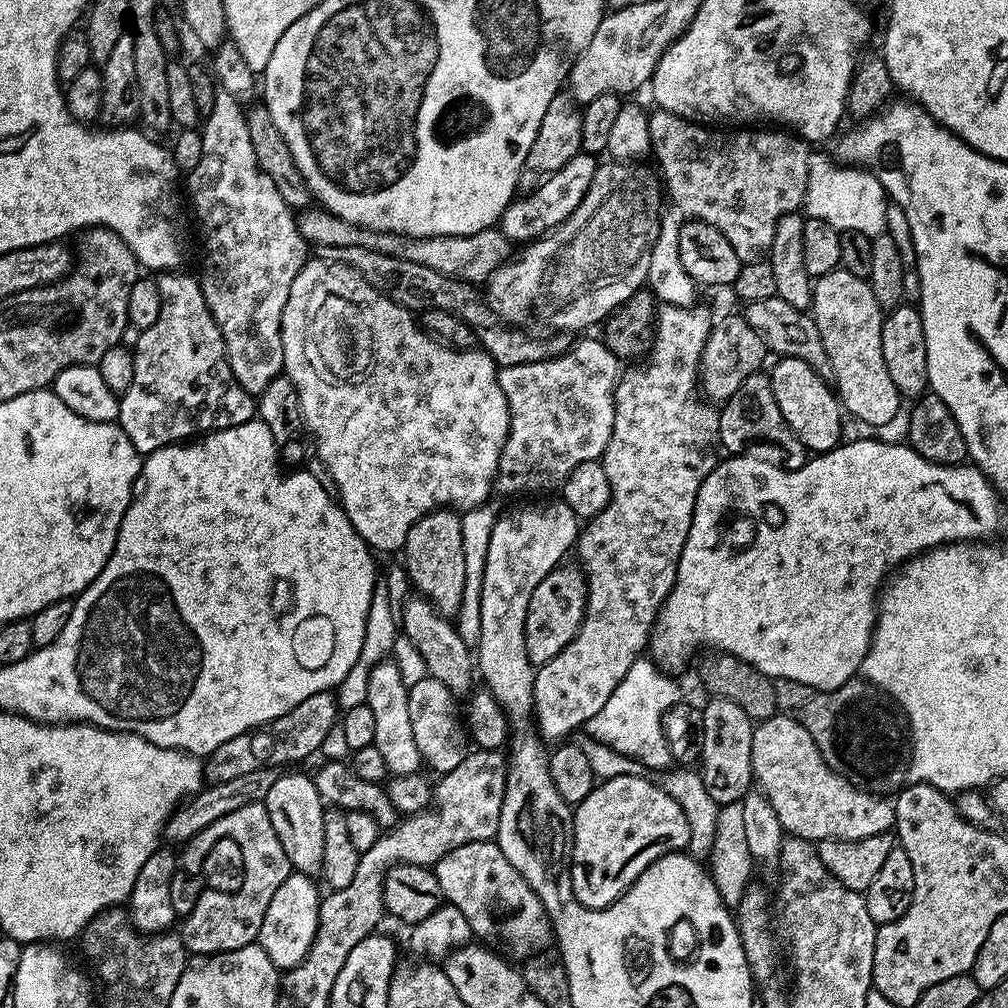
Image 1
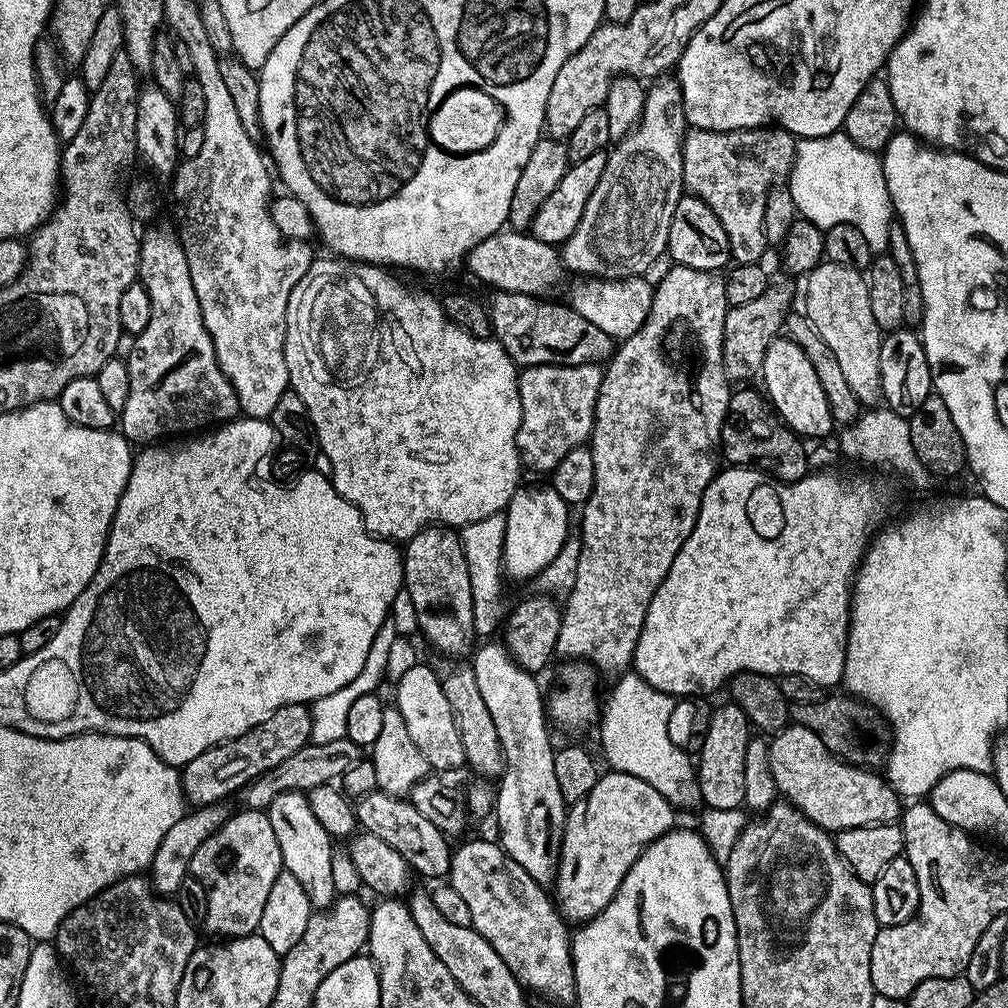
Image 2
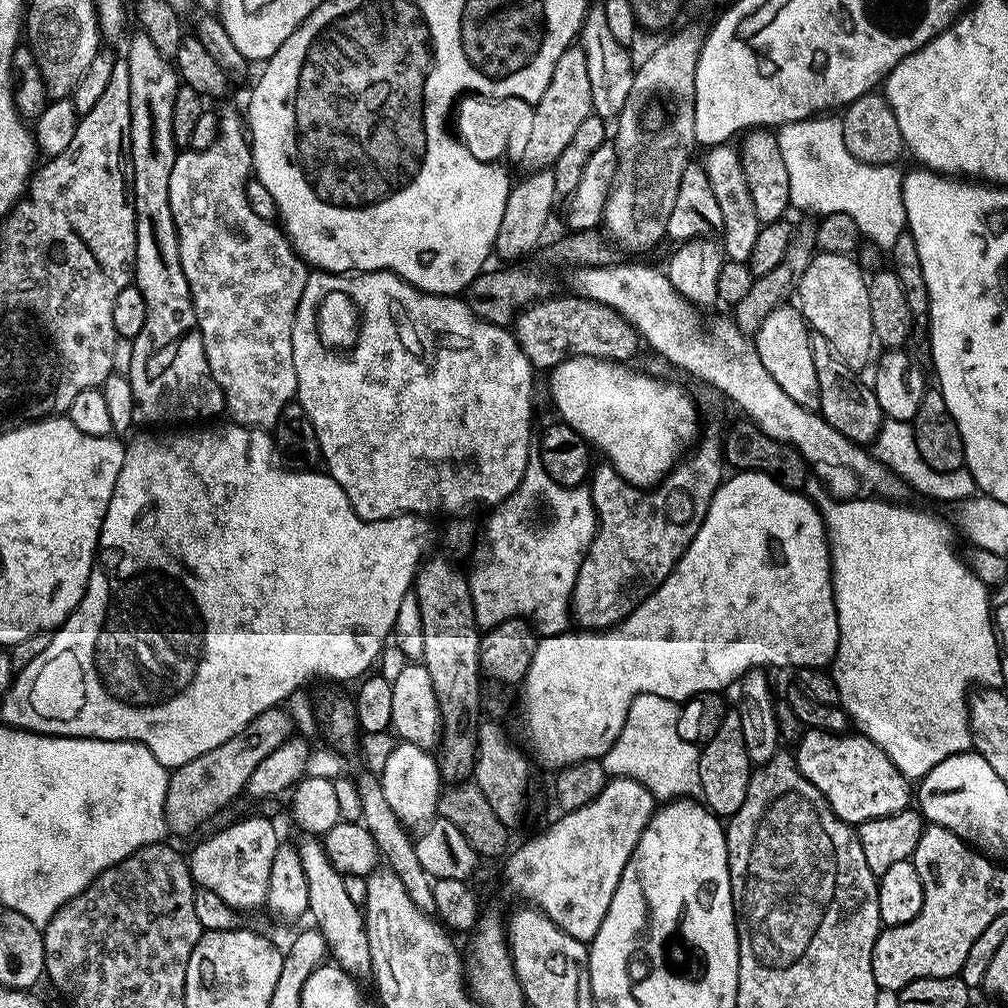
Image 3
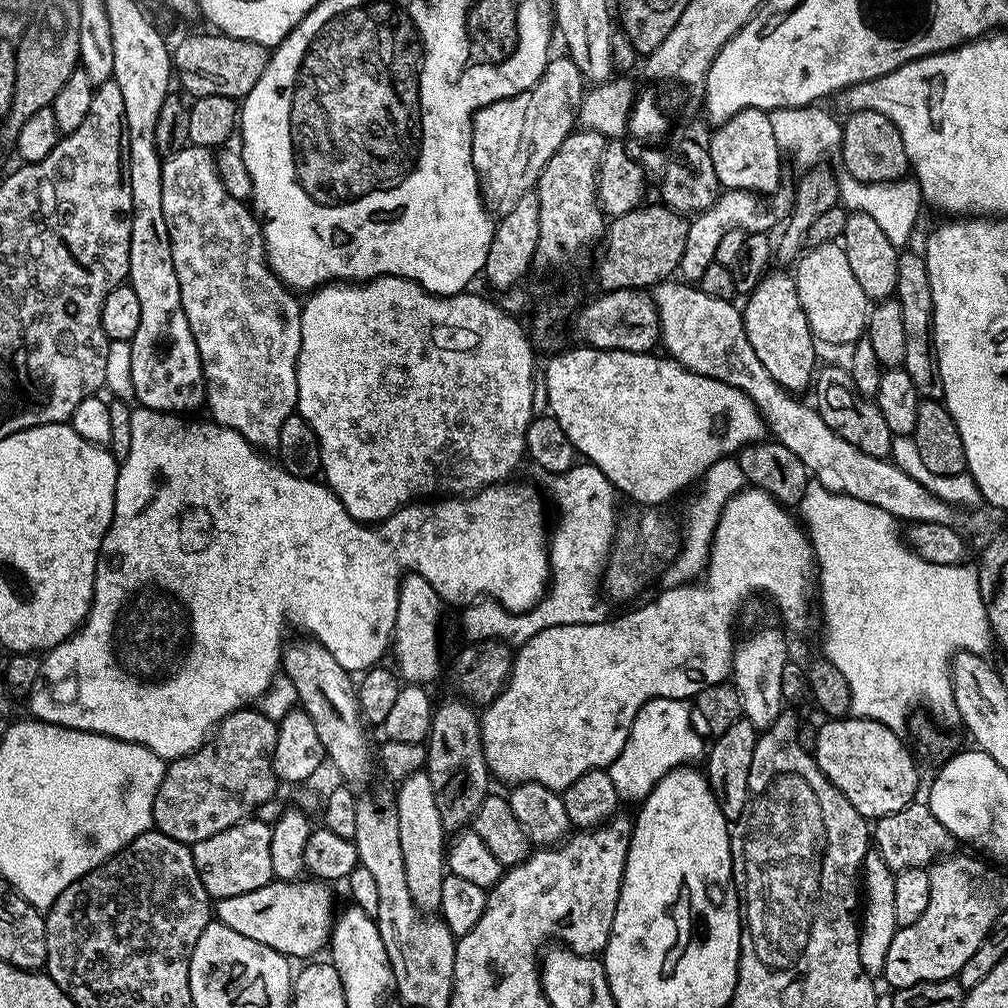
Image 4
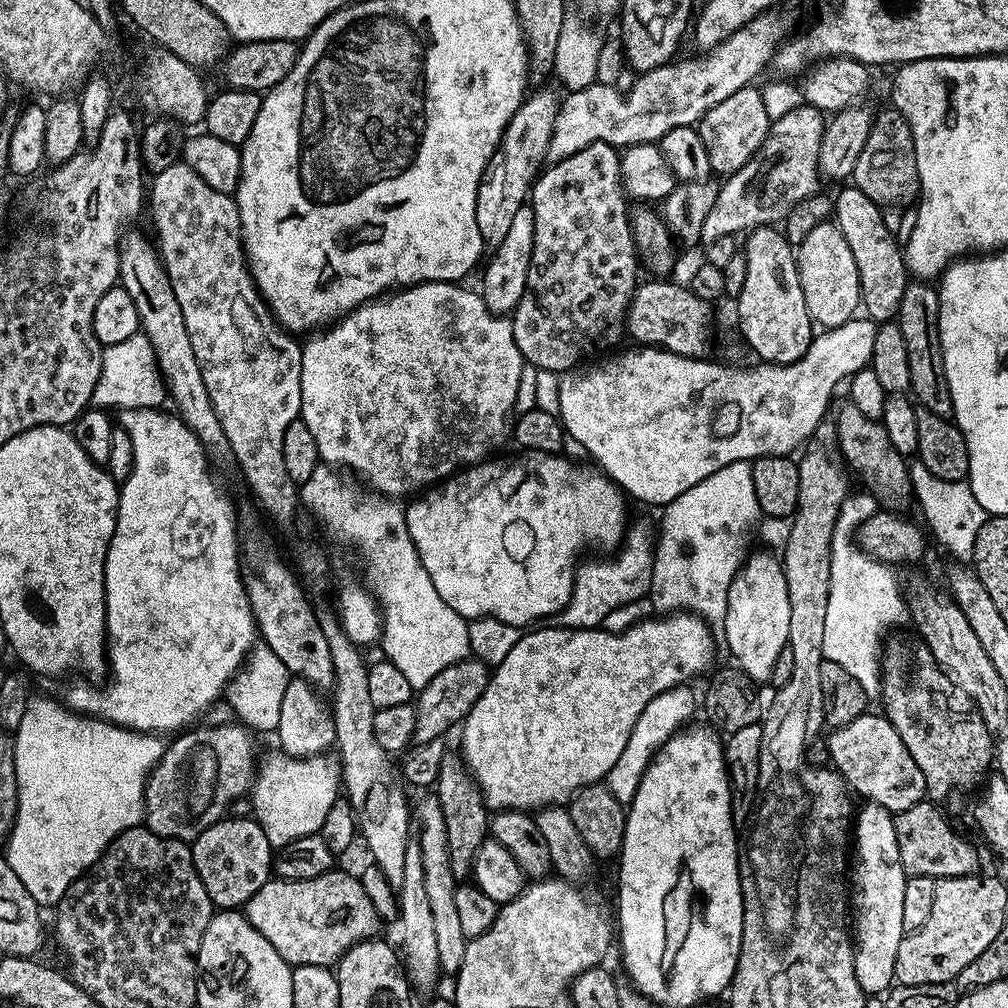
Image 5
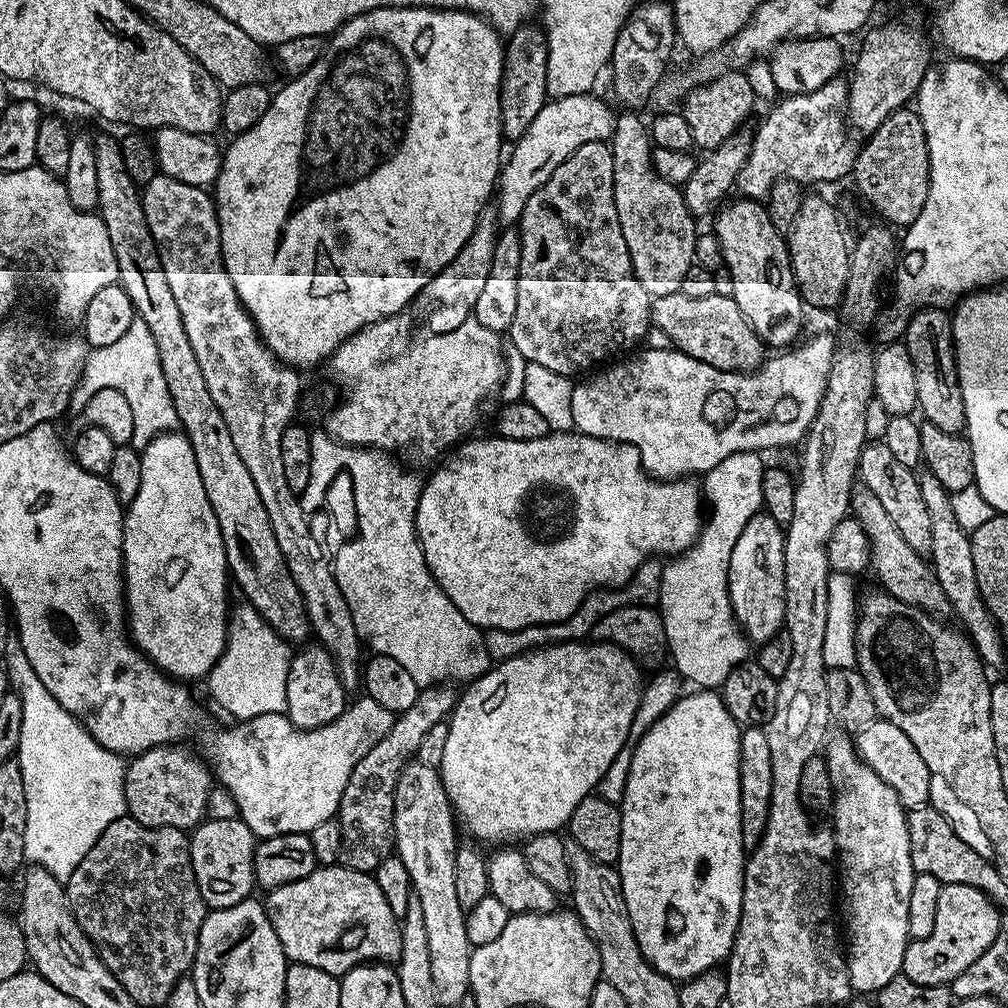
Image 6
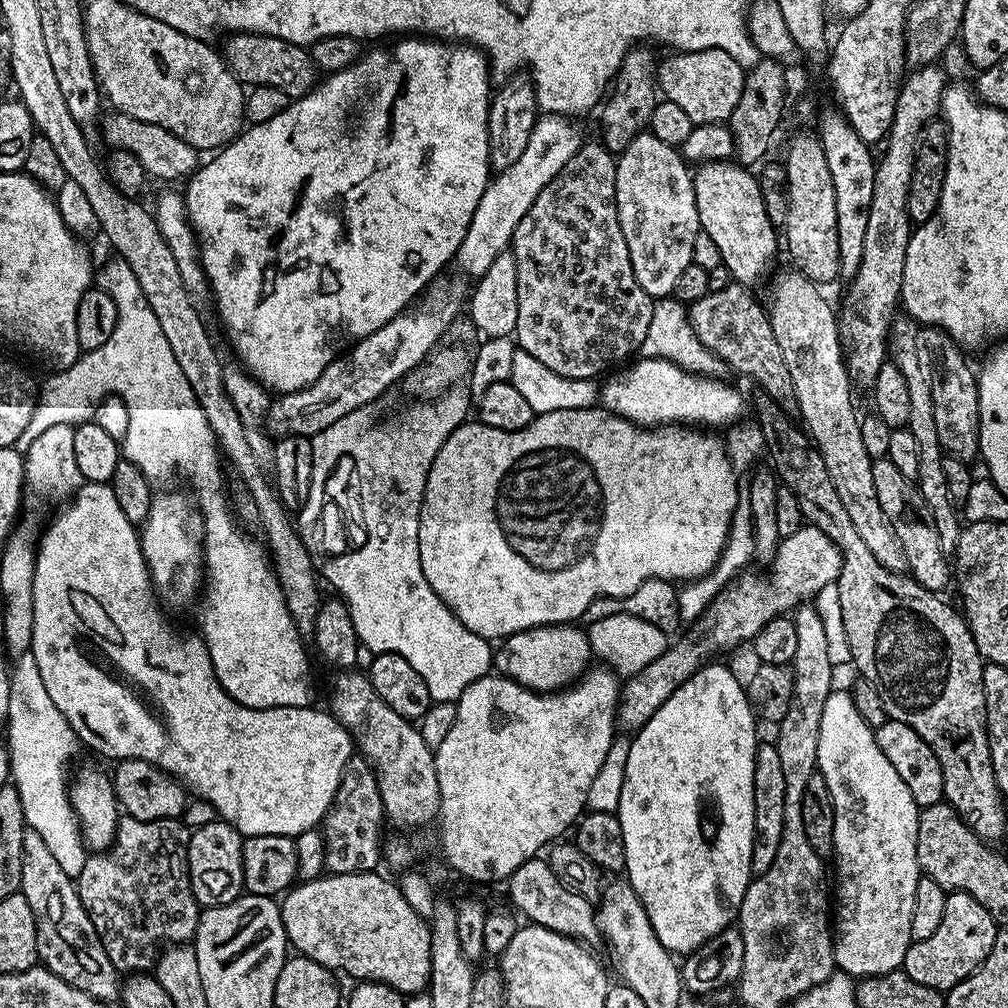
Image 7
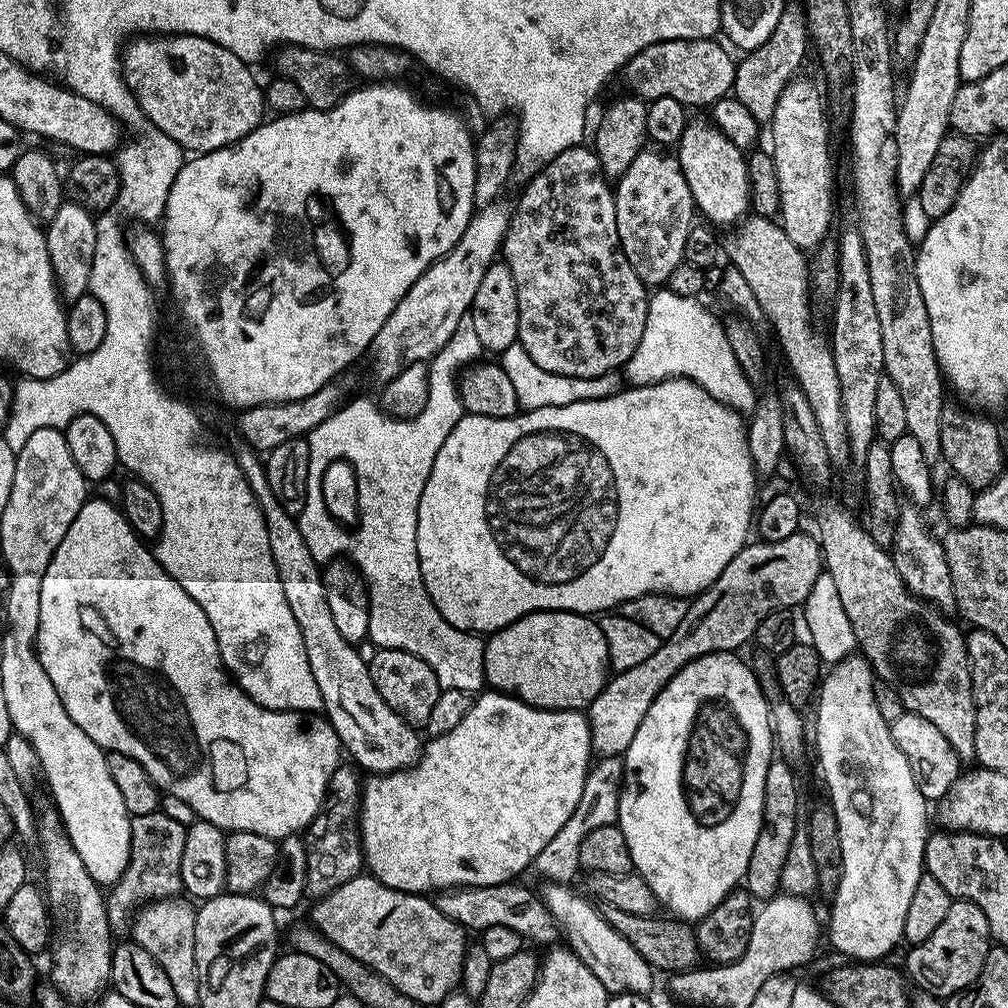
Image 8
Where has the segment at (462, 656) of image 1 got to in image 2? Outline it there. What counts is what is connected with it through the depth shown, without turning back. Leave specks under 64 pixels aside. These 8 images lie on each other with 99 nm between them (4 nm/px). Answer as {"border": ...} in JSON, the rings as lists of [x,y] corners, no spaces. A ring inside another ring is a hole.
{"border":[[[448,658],[441,661],[441,664],[435,665],[436,676],[440,679],[442,690],[450,702],[458,734],[462,734],[462,750],[467,767],[472,767],[477,772],[475,775],[480,778],[499,777],[504,770],[504,750],[500,745],[498,730],[494,726],[494,718],[490,718],[490,710],[486,710],[486,701],[478,690],[478,682],[474,682],[471,663],[453,662]]]}

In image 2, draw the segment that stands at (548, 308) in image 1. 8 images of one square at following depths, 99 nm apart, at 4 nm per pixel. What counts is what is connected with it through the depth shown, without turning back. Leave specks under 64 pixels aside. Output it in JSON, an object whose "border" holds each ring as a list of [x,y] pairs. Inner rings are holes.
{"border":[[[660,78],[655,81],[653,88],[649,87],[644,94],[644,113],[640,123],[634,131],[624,140],[615,141],[614,147],[608,152],[606,170],[602,170],[602,178],[598,178],[598,186],[594,186],[594,194],[590,194],[590,202],[586,202],[586,210],[570,238],[562,246],[563,263],[576,274],[583,274],[588,278],[603,278],[606,280],[624,280],[627,276],[644,276],[647,268],[655,262],[661,255],[662,257],[668,250],[668,239],[670,238],[670,222],[674,222],[674,209],[678,202],[686,194],[684,183],[684,138],[686,129],[689,127],[688,119],[684,117],[684,99],[680,83],[675,78]]]}

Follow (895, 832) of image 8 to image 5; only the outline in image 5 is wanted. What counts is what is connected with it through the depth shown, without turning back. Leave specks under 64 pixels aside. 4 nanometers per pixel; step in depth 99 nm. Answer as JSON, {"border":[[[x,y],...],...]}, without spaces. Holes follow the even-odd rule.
{"border":[[[867,803],[863,807],[861,811],[857,811],[853,825],[855,854],[850,864],[850,882],[853,888],[850,904],[855,977],[865,995],[872,996],[885,993],[895,981],[894,964],[897,961],[898,946],[906,935],[902,915],[903,891],[908,875],[898,858],[893,815],[877,804]]]}

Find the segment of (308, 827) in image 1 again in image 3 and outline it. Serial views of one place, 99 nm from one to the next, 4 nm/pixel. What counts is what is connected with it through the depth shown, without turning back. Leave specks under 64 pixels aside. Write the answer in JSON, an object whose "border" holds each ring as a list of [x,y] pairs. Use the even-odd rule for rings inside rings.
{"border":[[[304,838],[298,844],[302,860],[302,870],[306,876],[306,890],[310,890],[307,915],[312,916],[315,927],[328,943],[331,959],[342,970],[357,978],[371,977],[372,959],[370,958],[370,942],[366,938],[366,926],[361,905],[350,902],[346,895],[344,876],[334,870],[332,863],[326,858],[324,845],[319,839]]]}

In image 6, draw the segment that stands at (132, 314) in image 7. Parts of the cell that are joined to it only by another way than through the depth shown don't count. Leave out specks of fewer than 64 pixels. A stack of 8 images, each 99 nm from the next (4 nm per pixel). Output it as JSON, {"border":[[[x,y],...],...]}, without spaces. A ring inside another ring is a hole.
{"border":[[[139,318],[130,322],[130,330],[126,330],[118,342],[113,342],[103,350],[89,351],[84,373],[80,375],[72,395],[71,411],[76,414],[82,412],[90,398],[98,390],[105,389],[118,390],[130,402],[134,412],[133,441],[137,449],[143,450],[153,438],[161,436],[163,432],[171,432],[179,425],[180,419],[162,372],[154,334],[150,334],[150,326],[146,326],[146,322]],[[241,603],[241,608],[233,607],[228,617],[228,637],[224,643],[218,662],[208,671],[206,683],[208,692],[216,699],[216,704],[224,712],[229,712],[233,721],[239,722],[258,718],[259,715],[284,712],[286,706],[286,674],[290,674],[290,662],[294,655],[289,641],[283,640],[254,610],[251,604]]]}

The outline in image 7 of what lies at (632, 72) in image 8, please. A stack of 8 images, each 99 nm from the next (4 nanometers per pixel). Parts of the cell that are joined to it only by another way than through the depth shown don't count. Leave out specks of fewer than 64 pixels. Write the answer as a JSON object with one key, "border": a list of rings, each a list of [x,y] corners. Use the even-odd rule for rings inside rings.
{"border":[[[708,50],[674,52],[672,56],[659,61],[657,65],[657,87],[659,93],[668,101],[675,102],[689,115],[692,124],[718,124],[729,121],[733,110],[742,96],[742,88],[747,76],[746,70],[730,57],[726,50]]]}

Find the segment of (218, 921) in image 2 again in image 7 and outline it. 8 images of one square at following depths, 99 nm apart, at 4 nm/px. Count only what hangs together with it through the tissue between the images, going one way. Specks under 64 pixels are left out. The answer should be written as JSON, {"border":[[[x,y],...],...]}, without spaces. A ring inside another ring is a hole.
{"border":[[[215,819],[195,829],[188,838],[188,873],[194,898],[201,909],[217,908],[234,902],[244,892],[242,846],[245,837],[225,820]]]}

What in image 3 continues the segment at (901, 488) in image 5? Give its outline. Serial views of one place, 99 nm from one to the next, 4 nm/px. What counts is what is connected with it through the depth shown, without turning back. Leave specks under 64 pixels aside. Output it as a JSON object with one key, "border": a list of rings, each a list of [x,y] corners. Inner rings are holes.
{"border":[[[812,336],[812,353],[814,354],[814,370],[818,374],[818,398],[821,416],[838,434],[850,438],[861,446],[871,445],[876,439],[880,425],[886,417],[884,411],[878,406],[878,398],[872,393],[871,387],[859,380],[857,373],[847,368],[840,360],[840,357],[832,351],[826,342],[826,338]]]}

